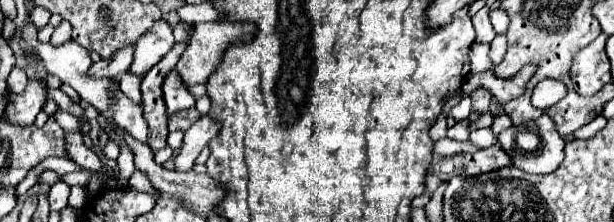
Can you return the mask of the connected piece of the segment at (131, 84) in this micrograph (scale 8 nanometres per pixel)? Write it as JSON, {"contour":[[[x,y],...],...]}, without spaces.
{"contour":[[[129,71],[122,74],[119,86],[122,92],[133,102],[141,105],[141,91],[140,91],[140,78],[133,75]]]}

